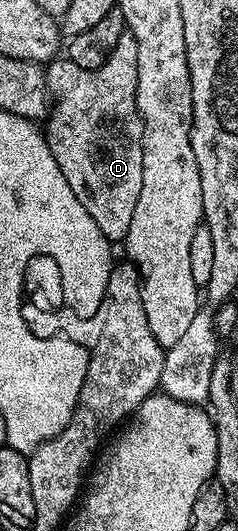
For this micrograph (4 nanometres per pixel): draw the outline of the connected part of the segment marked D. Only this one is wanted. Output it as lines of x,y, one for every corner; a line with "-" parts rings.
128,34
119,38
119,46
111,54
111,58
107,58
107,62
103,62
103,66
99,66
95,70
83,70
83,66
75,66
68,58
54,58
48,61
45,68
45,81
51,97
51,107
43,124
45,141
55,154
56,161
59,162
59,169
65,169
65,178
67,178
71,190
75,190
75,198
79,198
79,202
83,202
87,214
91,214
91,218
95,219
96,225
100,230
103,230
103,234
110,242
124,241
125,235
131,230
131,218
135,218
135,205
139,202
139,190
143,190
143,126
145,124
141,120
137,105
138,78
139,46
135,46
135,38

